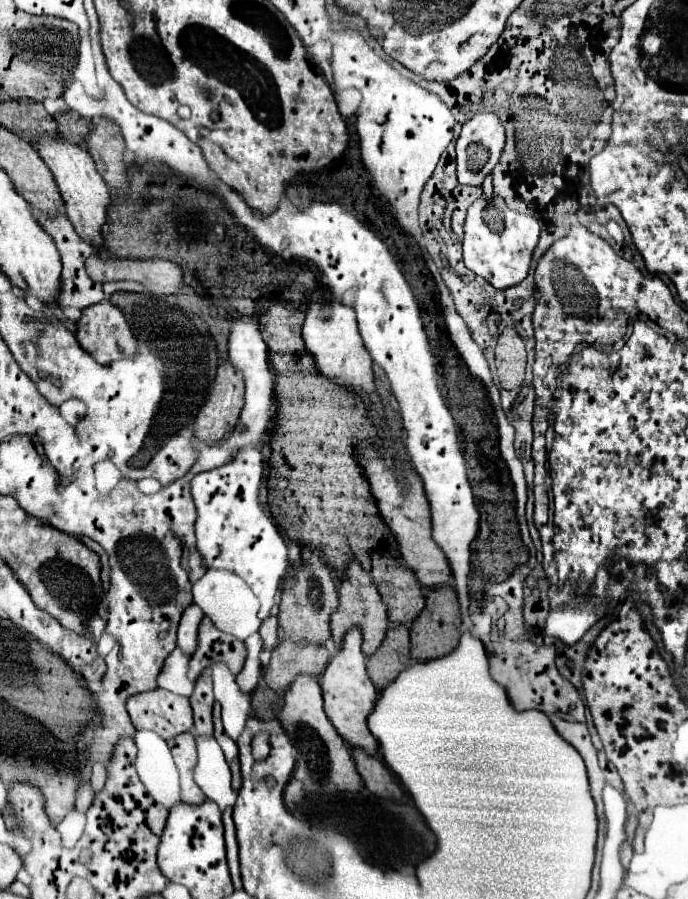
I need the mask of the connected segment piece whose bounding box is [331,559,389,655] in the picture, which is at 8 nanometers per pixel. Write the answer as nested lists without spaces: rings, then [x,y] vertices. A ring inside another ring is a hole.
[[[351,559],[351,563],[345,567],[343,577],[339,581],[339,607],[331,615],[331,633],[333,633],[337,647],[343,639],[343,635],[351,627],[359,627],[363,633],[363,653],[371,655],[371,653],[375,653],[375,649],[385,639],[387,625],[389,625],[389,615],[387,615],[387,607],[381,601],[377,585],[373,583],[369,571],[365,571],[357,559]]]

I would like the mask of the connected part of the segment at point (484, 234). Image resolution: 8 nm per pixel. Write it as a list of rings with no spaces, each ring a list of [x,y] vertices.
[[[479,197],[467,209],[463,261],[473,273],[481,275],[497,289],[517,285],[527,277],[531,255],[539,239],[539,231],[541,225],[533,215],[509,209],[501,197],[493,197],[493,199]]]

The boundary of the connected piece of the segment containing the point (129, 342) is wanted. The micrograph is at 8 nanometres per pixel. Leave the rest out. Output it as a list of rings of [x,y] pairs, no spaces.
[[[103,299],[101,303],[95,303],[87,309],[83,309],[79,321],[77,321],[77,333],[75,333],[79,345],[91,355],[95,357],[95,361],[99,361],[101,365],[107,365],[115,359],[121,357],[131,357],[137,353],[137,343],[135,337],[123,317],[123,313],[107,299]]]

